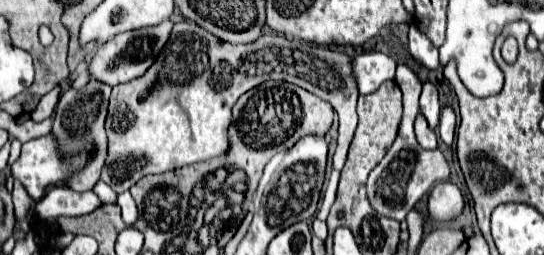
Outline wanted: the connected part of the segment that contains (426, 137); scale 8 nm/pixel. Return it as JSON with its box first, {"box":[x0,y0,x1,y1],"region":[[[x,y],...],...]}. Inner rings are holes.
{"box":[416,115,436,149],"region":[[[424,115],[416,117],[416,139],[424,149],[436,149],[436,133],[428,127]]]}

